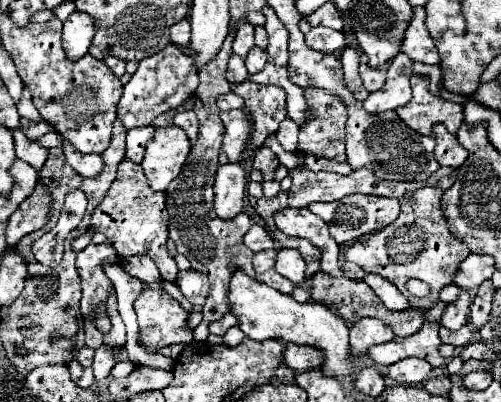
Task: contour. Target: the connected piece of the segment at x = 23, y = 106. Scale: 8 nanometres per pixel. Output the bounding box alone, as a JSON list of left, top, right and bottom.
[17,87,41,121]

